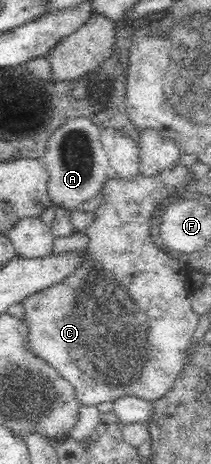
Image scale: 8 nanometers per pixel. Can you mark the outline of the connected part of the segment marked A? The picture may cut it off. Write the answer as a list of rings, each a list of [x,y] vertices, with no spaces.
[[[78,118],[62,124],[49,138],[41,158],[44,171],[48,172],[46,192],[52,205],[68,211],[82,212],[82,203],[100,195],[106,180],[110,178],[107,154],[101,145],[100,128],[90,119]]]

